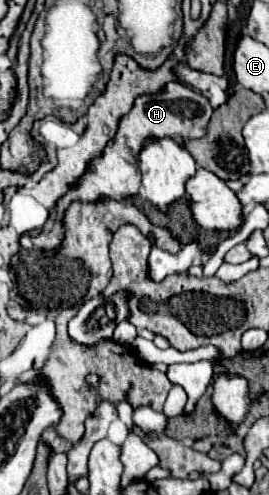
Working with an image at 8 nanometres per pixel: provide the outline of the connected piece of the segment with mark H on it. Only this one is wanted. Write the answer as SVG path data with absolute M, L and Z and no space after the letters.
M167 82L161 92L157 94L143 94L137 96L133 102L133 110L121 118L117 134L105 144L105 150L101 156L93 158L85 172L79 176L77 186L69 188L67 194L63 194L57 204L55 204L55 222L49 222L51 228L49 232L41 232L39 236L29 236L31 242L39 248L59 248L63 240L63 212L73 200L83 200L83 202L95 202L101 196L109 196L115 200L123 200L127 196L133 196L139 192L141 184L141 172L137 166L137 154L141 150L141 142L147 136L157 136L157 138L173 138L183 146L185 138L201 138L205 134L207 122L211 118L213 106L207 102L207 98L179 82Z

